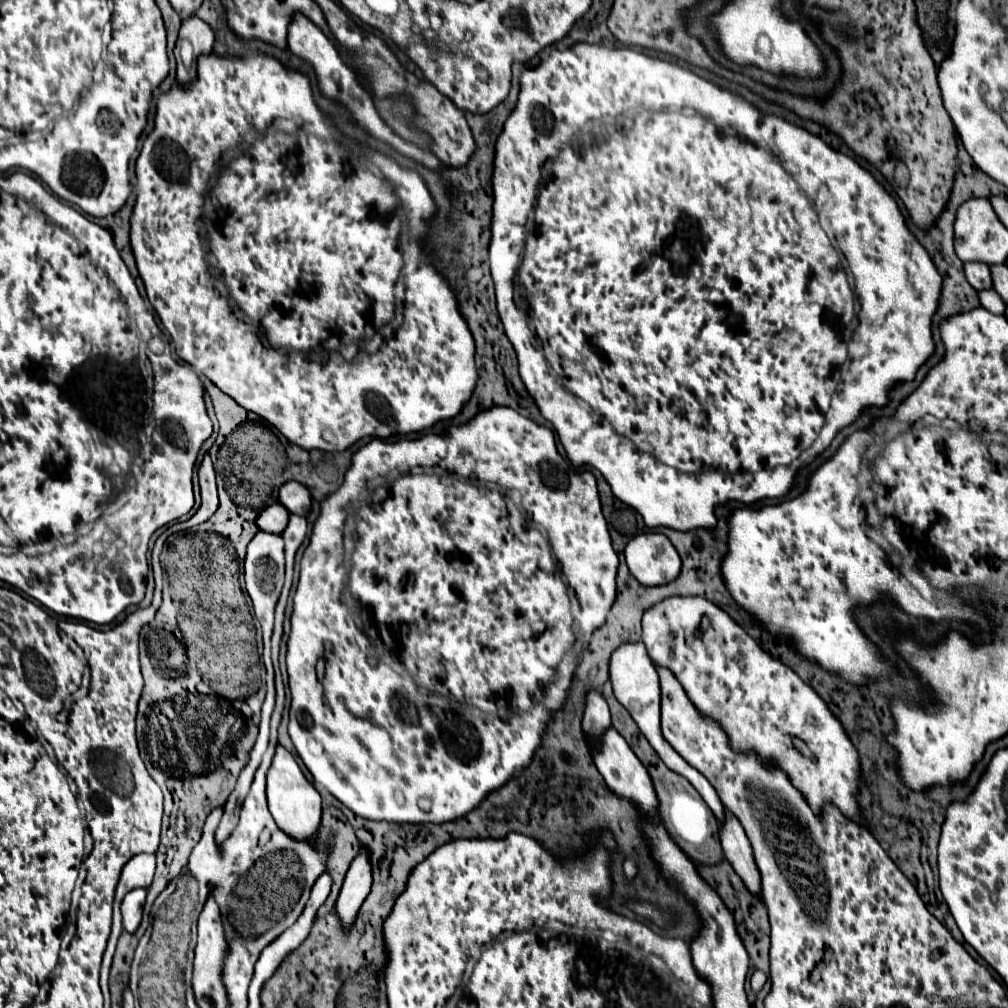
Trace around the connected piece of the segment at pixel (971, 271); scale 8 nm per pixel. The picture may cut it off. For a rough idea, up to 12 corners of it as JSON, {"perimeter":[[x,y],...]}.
{"perimeter":[[965,263],[973,289],[991,289],[991,271],[983,263]]}

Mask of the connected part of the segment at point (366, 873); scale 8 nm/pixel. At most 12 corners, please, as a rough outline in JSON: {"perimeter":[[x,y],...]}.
{"perimeter":[[367,849],[351,863],[335,903],[345,929],[371,889]]}

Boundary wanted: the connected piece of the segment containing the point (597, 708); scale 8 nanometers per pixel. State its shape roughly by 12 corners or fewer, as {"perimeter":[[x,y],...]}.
{"perimeter":[[587,693],[583,733],[597,743],[611,727],[605,697]]}

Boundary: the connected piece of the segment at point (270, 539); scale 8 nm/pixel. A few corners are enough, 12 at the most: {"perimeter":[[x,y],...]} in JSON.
{"perimeter":[[259,531],[247,547],[245,587],[269,651],[285,579],[281,535]]}

